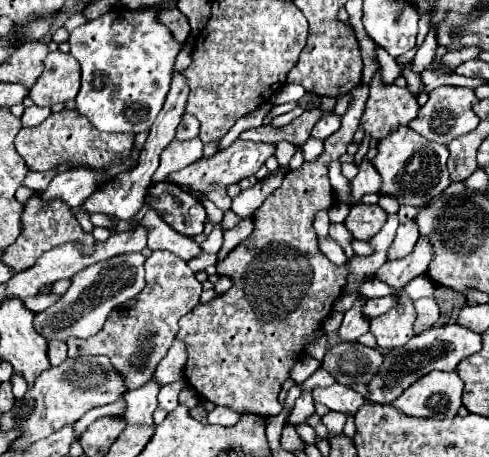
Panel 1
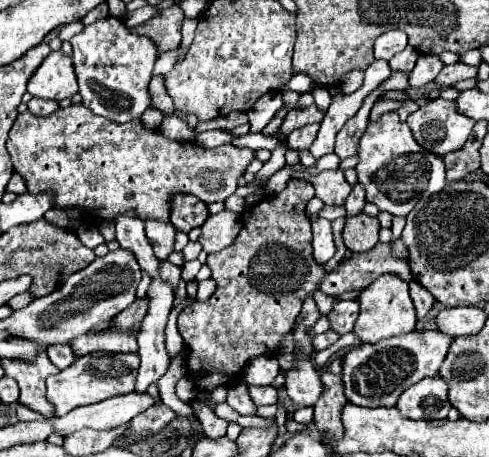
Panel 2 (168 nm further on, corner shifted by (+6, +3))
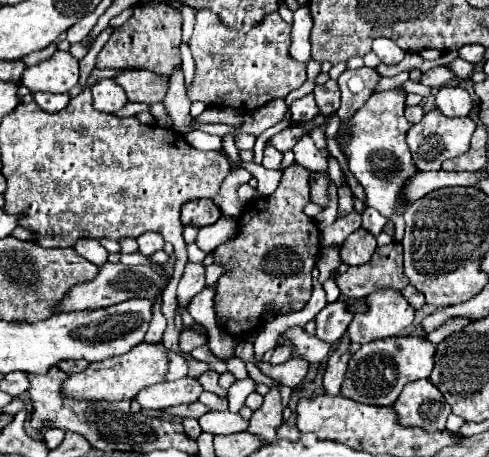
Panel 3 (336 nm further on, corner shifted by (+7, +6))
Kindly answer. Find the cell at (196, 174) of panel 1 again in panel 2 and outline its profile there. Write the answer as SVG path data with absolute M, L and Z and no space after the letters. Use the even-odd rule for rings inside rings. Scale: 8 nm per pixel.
M69 105L47 117L35 117L25 111L19 113L7 139L7 151L13 161L13 169L25 179L29 193L53 191L57 209L79 209L83 215L97 217L101 221L115 221L127 211L135 211L141 221L155 219L169 223L169 203L177 193L197 195L207 205L213 201L225 201L237 189L237 179L245 167L253 161L251 149L237 149L233 145L221 145L215 149L203 149L189 141L171 141L159 131L149 131L141 121L113 123L109 119L89 113L85 105Z

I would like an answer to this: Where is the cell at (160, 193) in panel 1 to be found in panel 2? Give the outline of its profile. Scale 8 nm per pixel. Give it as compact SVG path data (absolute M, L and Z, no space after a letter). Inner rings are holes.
M177 195L171 201L171 223L177 231L189 233L195 227L201 227L209 217L207 205L193 195Z

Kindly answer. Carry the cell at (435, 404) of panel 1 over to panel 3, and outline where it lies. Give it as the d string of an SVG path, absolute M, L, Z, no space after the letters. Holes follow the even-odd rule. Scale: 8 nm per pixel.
M414 380L404 386L394 410L400 416L400 422L406 426L420 426L426 430L444 430L450 406L440 394L440 390L428 380Z

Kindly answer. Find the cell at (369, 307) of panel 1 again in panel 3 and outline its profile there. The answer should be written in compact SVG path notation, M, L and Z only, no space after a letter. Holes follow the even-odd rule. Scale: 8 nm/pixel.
M336 300L332 304L326 304L318 316L316 316L316 336L324 342L338 342L352 320L352 310L346 300Z

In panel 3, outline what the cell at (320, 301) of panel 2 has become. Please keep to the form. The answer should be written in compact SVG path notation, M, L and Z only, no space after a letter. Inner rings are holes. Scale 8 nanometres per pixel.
M240 162L239 167L248 168L252 176L258 180L258 188L256 188L258 196L270 196L282 180L282 170L266 170L264 166L258 166L254 162Z

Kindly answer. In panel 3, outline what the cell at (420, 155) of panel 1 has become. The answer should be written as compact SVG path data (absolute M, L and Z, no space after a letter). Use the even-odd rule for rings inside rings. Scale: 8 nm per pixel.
M398 88L386 92L374 92L370 100L354 114L350 128L350 144L346 148L348 168L362 184L366 200L364 204L376 208L386 218L402 216L406 210L404 186L416 174L412 166L412 152L406 144L406 132L410 122L404 118L404 100L408 92Z

